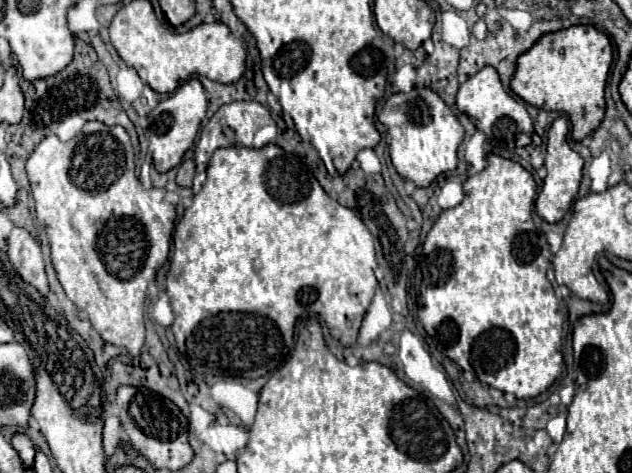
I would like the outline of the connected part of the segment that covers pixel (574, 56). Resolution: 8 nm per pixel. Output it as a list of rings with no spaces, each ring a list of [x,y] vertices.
[[[573,25],[541,35],[531,49],[517,57],[511,89],[529,105],[567,113],[571,119],[571,137],[573,141],[581,141],[603,121],[605,81],[611,61],[613,51],[605,33],[593,25]]]

